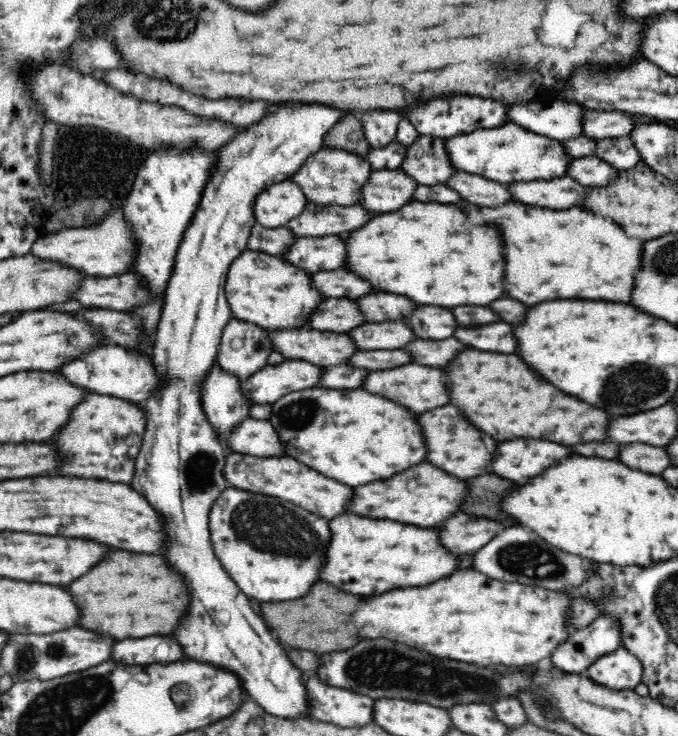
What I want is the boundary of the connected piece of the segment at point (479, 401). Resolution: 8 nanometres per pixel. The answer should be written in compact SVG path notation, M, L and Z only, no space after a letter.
M466 350L458 354L450 364L446 366L446 382L450 388L450 404L460 406L460 410L466 412L466 416L480 426L486 434L490 434L496 440L516 440L516 438L532 438L532 440L550 440L558 444L586 444L586 442L602 442L608 438L608 426L612 416L608 416L604 410L570 396L562 390L558 390L552 382L538 376L520 356L516 354L496 354L496 352L480 352L480 350Z

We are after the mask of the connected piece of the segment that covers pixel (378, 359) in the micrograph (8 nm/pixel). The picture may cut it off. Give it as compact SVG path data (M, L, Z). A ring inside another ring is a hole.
M370 350L354 354L348 364L376 372L376 370L394 370L406 364L414 364L414 360L408 350Z

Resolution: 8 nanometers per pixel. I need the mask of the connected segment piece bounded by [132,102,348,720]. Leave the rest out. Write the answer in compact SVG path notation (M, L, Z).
M292 102L274 104L268 108L264 120L252 124L250 128L244 128L242 134L238 134L218 154L214 168L208 172L208 182L204 184L196 212L182 234L182 242L176 252L176 264L164 292L164 304L160 322L156 326L158 330L152 358L158 368L158 374L166 380L166 386L144 404L144 412L148 414L148 426L144 446L138 456L138 470L132 480L132 488L138 490L152 504L152 508L156 508L162 514L162 520L166 522L166 530L170 536L168 552L164 554L164 558L184 576L184 582L188 584L192 596L188 618L184 618L186 624L174 636L182 644L184 654L192 660L208 662L216 668L226 668L234 672L242 682L242 688L248 694L248 698L256 702L264 714L284 720L312 718L306 674L288 660L282 642L274 636L270 628L266 628L268 626L266 620L252 612L248 602L250 598L242 594L234 580L230 580L212 548L210 512L214 502L230 484L226 480L226 452L214 438L214 430L202 412L200 384L204 382L208 370L212 368L218 356L216 346L222 342L226 324L230 322L230 318L234 318L226 296L226 280L232 262L240 254L244 254L244 250L248 250L248 240L254 234L254 226L258 224L254 216L256 198L260 198L260 194L266 192L270 186L292 180L292 176L308 162L308 158L324 148L324 138L328 130L344 114L348 112L328 108L322 104L292 104Z

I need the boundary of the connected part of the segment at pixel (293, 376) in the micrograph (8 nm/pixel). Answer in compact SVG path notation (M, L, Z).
M286 360L246 378L242 382L242 394L254 404L274 404L286 394L318 388L322 372L322 366L304 360Z

